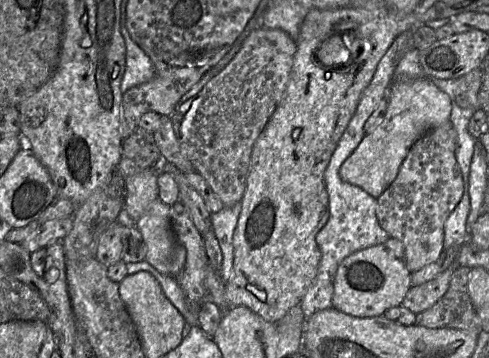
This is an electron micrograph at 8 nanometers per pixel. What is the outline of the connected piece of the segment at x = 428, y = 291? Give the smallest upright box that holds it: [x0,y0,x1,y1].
[402,266,456,314]

